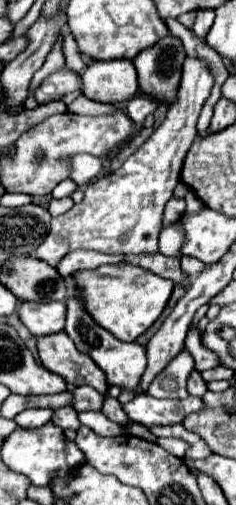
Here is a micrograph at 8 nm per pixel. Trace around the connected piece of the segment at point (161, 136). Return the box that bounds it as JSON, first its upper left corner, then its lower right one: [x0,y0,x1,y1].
[34,57,214,267]

